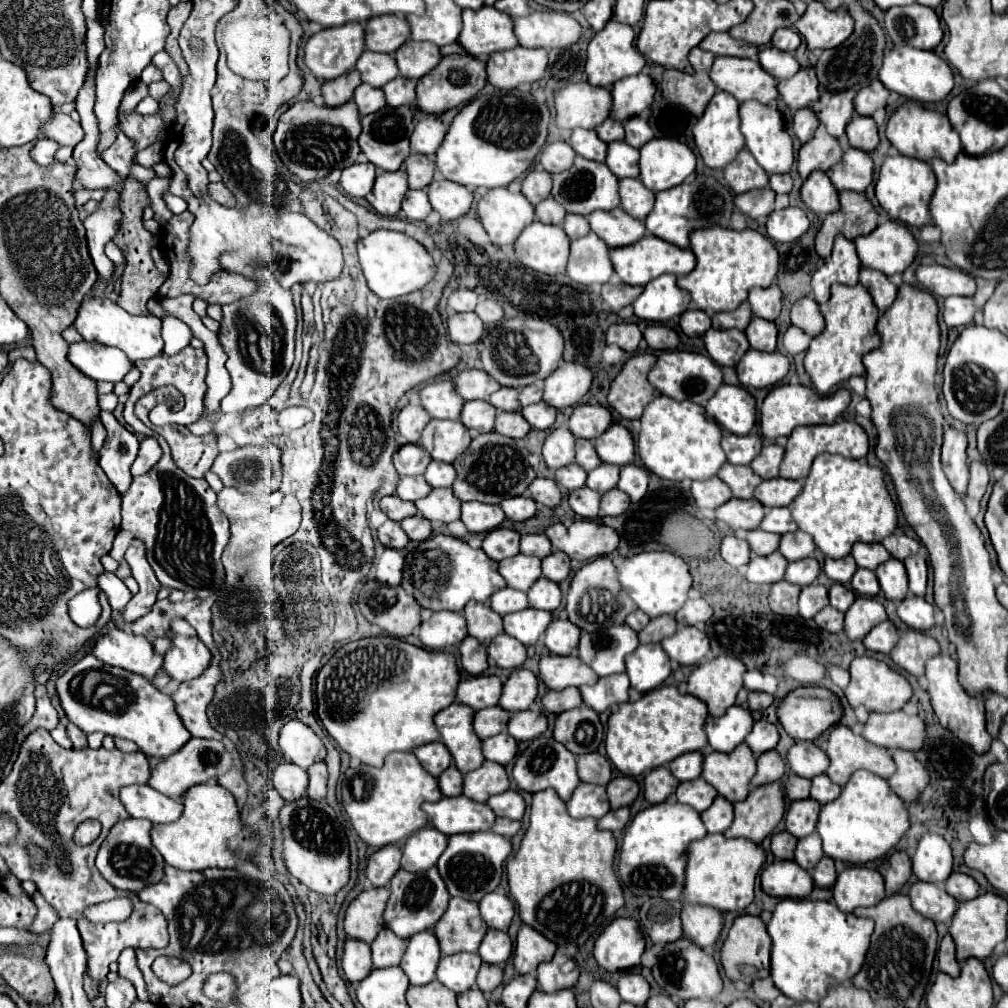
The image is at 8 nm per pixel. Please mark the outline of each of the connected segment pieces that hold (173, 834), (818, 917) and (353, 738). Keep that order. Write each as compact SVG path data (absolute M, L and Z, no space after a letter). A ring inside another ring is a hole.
M199 784L183 794L183 814L175 824L155 824L153 846L167 864L179 870L203 872L207 868L235 868L241 860L251 860L251 838L241 834L241 818L235 798L219 784Z
M785 898L777 904L771 922L767 924L767 932L773 940L771 948L771 980L775 986L789 996L791 1000L809 1000L809 1002L821 1002L825 998L825 992L833 984L849 982L865 962L865 952L869 950L869 936L873 934L873 920L869 918L857 918L855 914L841 912L833 902L821 902L821 900L793 900Z
M393 636L363 638L339 648L317 674L317 714L349 756L381 766L391 752L439 740L433 716L453 704L457 684L459 668L453 654L425 650Z

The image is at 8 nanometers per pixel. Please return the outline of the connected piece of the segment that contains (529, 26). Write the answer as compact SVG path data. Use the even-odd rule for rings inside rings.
M531 12L515 20L515 36L525 48L569 48L581 36L581 26L565 12Z

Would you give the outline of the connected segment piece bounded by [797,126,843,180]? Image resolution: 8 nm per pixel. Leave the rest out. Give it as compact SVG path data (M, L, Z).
M819 126L813 140L801 146L797 158L797 170L805 180L813 170L827 172L833 164L837 164L837 160L841 160L841 156L843 148L839 140L829 136L829 132L825 132L825 126Z

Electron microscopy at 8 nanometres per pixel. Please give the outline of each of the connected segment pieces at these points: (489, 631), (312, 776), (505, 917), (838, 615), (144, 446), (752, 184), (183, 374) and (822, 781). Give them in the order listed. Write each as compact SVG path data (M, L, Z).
M469 602L463 610L467 618L467 630L469 636L481 640L483 646L489 646L493 636L499 636L503 632L503 622L497 612L491 610L489 604L481 602Z
M325 762L313 764L309 768L309 798L321 800L327 796L327 766Z
M499 892L487 894L479 902L479 910L481 910L481 918L485 920L485 924L495 930L507 930L515 914L513 902L505 894L499 894Z
M833 606L823 608L823 610L815 616L817 626L821 626L821 628L827 630L827 632L841 632L841 630L843 630L843 620L845 620L845 614L843 614L843 612L837 612Z
M145 438L141 442L139 448L139 456L131 466L131 474L145 474L153 468L153 464L157 464L157 460L161 458L161 446L157 444L155 438Z
M743 148L739 156L723 168L725 182L737 192L749 192L755 188L765 188L769 184L769 176L763 172L763 168L753 160L753 154Z
M187 346L187 348L183 348L177 356L159 354L159 356L151 358L151 360L137 360L135 366L141 370L141 378L139 378L139 382L131 388L129 400L125 402L125 412L123 412L125 422L127 422L135 432L139 432L139 434L143 434L143 436L153 436L153 430L147 428L143 422L137 420L137 416L133 414L133 406L135 406L135 402L137 402L143 394L149 394L151 390L157 390L157 388L167 386L167 384L179 388L179 392L184 396L185 405L180 411L175 413L168 410L164 405L157 405L153 408L153 424L165 425L168 422L170 424L188 426L203 416L203 412L205 412L205 404L203 404L203 398L205 398L205 374L207 374L207 354L205 354L205 350L195 350L195 348Z
M827 774L815 776L811 782L813 782L813 786L811 786L811 798L817 800L819 804L827 804L827 802L835 800L841 794L841 786L833 784Z

